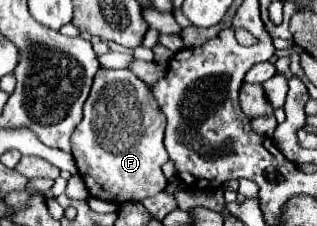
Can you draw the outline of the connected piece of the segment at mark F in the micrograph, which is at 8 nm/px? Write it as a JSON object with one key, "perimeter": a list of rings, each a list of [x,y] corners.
{"perimeter":[[[100,68],[94,76],[84,118],[72,134],[72,154],[88,192],[108,202],[132,202],[156,196],[168,186],[162,166],[168,162],[162,146],[166,118],[150,94],[150,86],[132,70]]]}

